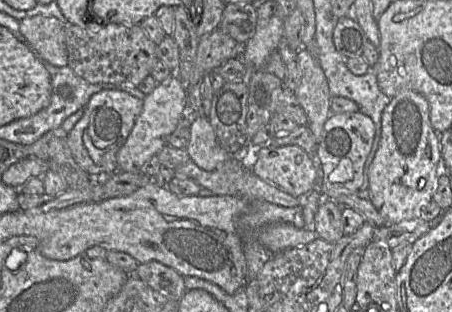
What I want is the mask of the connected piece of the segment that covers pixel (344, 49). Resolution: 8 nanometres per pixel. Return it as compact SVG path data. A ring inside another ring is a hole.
M348 17L337 20L333 31L333 42L341 55L348 59L361 56L368 41L357 21Z

